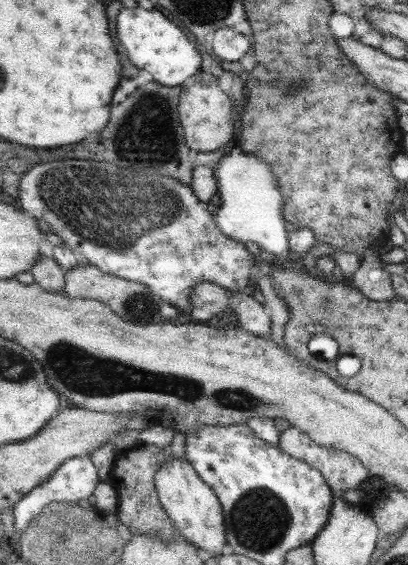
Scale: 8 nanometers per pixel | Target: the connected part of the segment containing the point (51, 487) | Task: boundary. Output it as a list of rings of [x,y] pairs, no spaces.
[[[89,455],[70,458],[62,464],[62,467],[54,472],[46,483],[34,488],[30,495],[22,499],[16,505],[16,529],[22,535],[24,531],[31,528],[32,521],[41,517],[41,511],[52,502],[66,502],[70,505],[79,503],[80,499],[88,499],[94,493],[96,486],[100,483],[96,467],[92,464]]]

